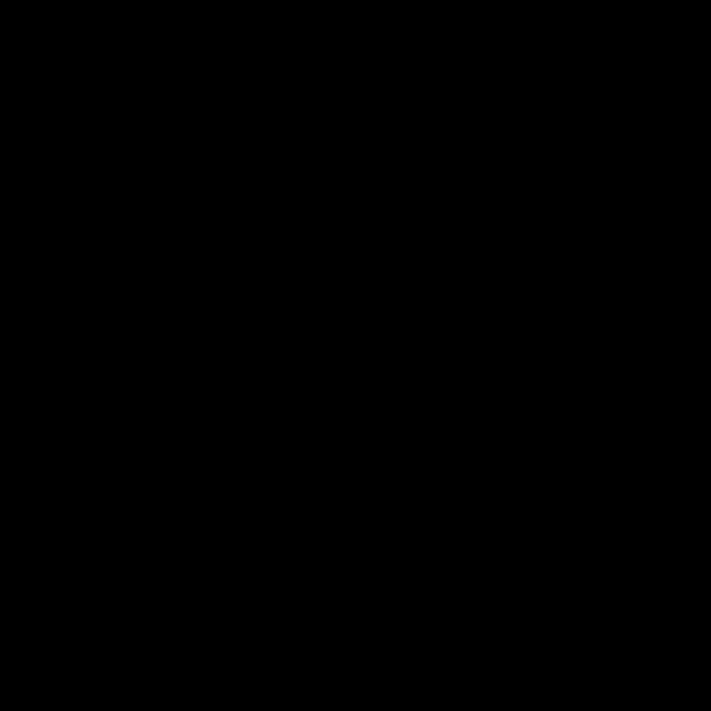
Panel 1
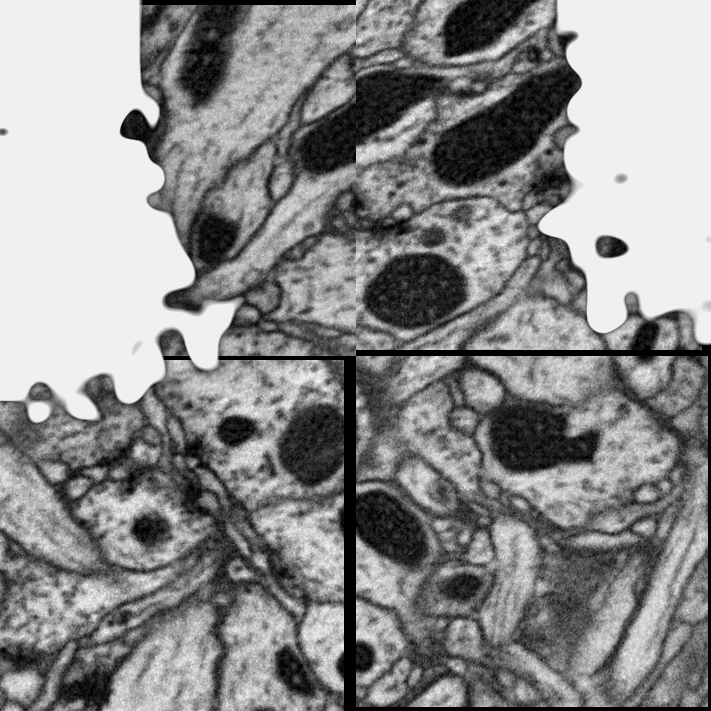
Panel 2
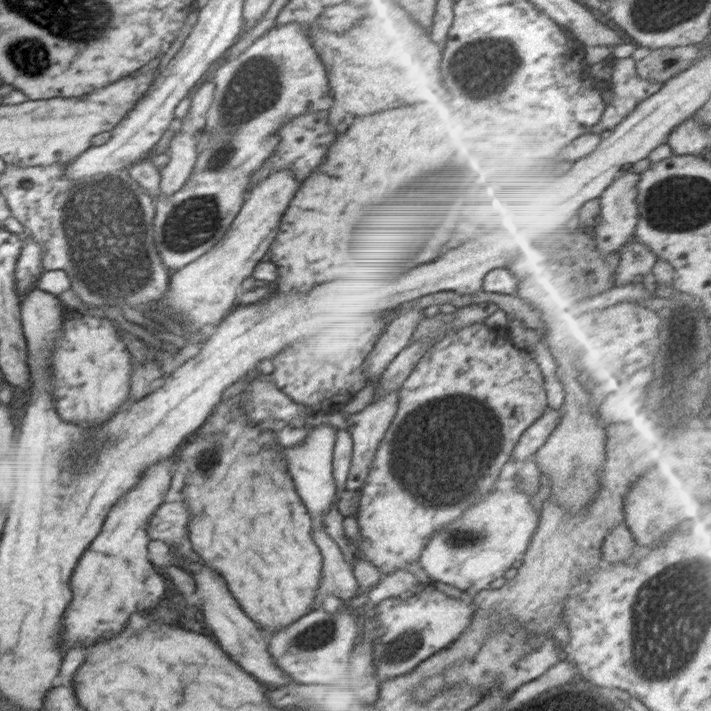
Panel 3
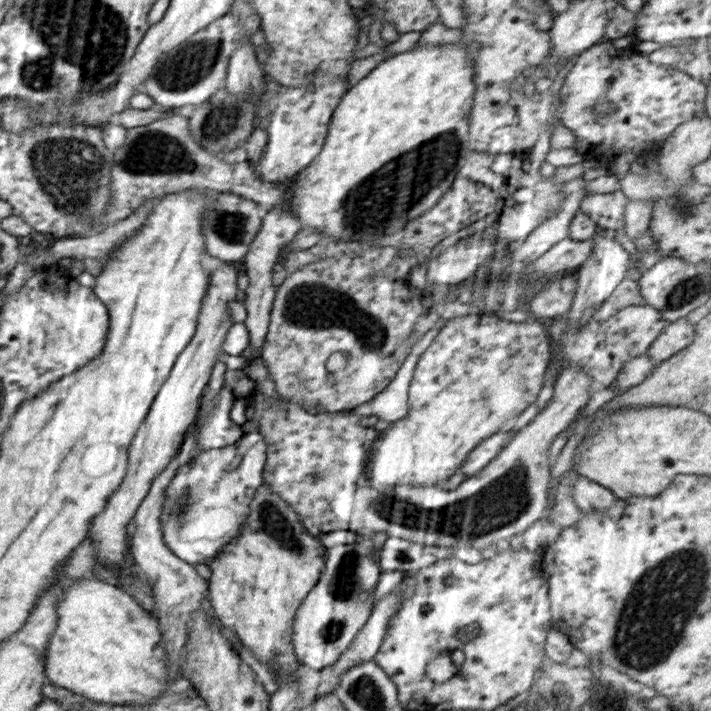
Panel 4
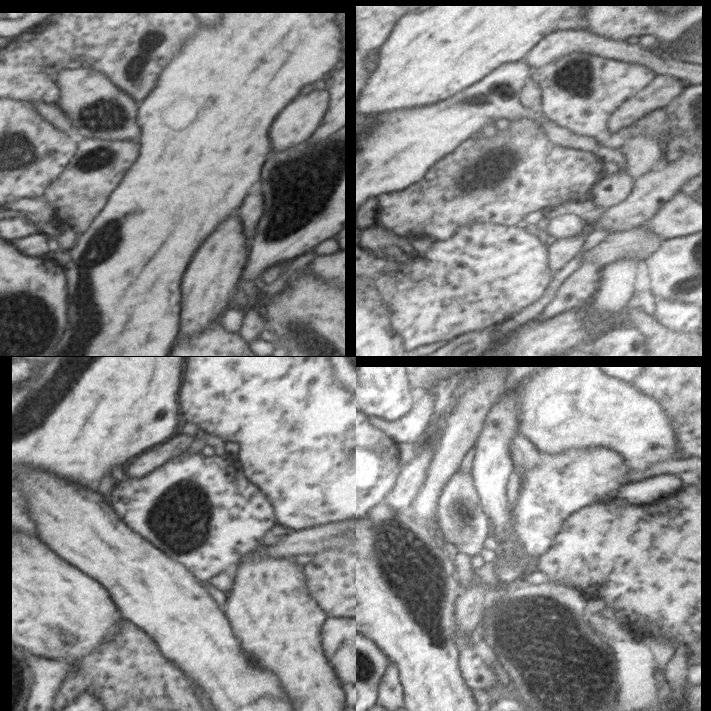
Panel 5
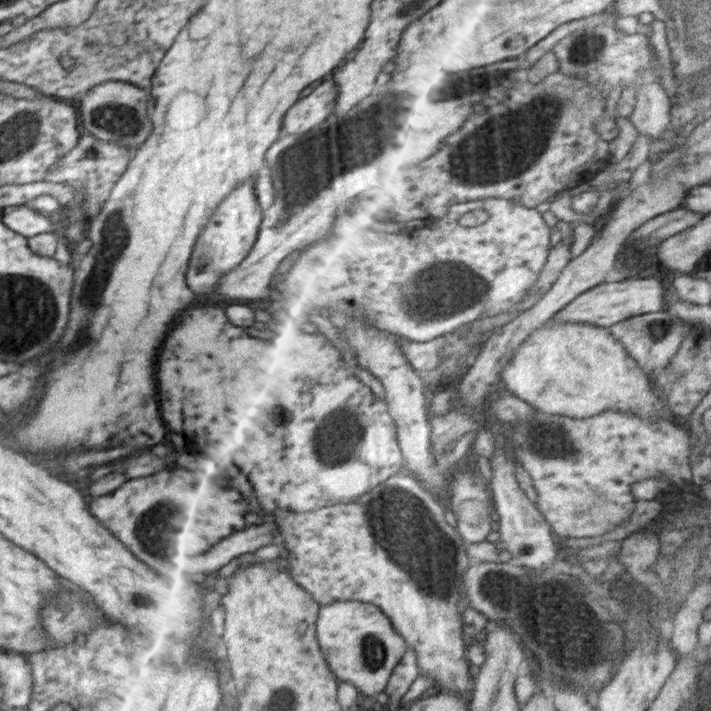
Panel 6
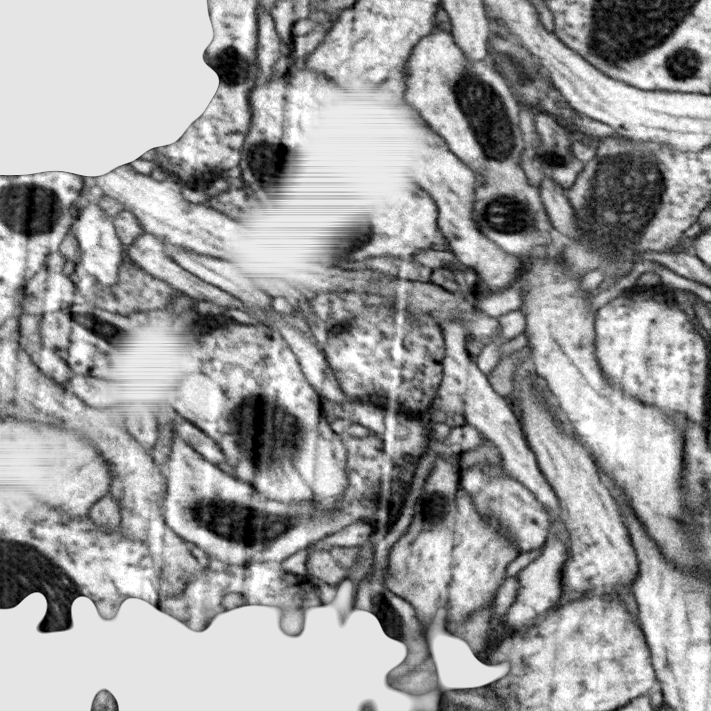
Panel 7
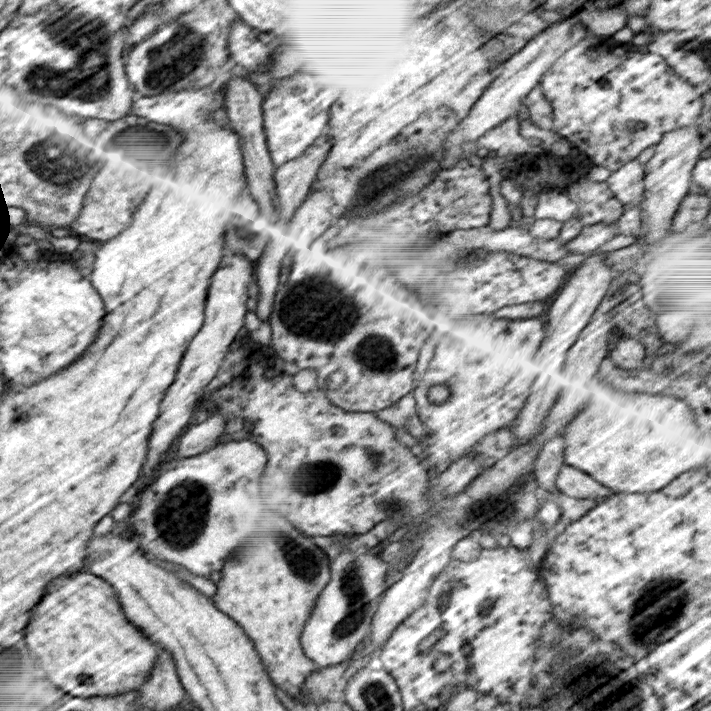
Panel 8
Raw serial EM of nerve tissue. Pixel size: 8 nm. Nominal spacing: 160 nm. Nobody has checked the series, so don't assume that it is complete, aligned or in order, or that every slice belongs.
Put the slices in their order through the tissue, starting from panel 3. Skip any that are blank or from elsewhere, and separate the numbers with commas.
3, 7, 4, 8, 5, 6, 2

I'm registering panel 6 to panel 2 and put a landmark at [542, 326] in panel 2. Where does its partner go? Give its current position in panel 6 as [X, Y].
[555, 324]

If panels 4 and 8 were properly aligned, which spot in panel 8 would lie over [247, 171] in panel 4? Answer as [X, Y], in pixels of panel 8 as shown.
[241, 168]

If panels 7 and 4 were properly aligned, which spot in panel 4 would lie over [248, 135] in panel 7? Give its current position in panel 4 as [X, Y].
[462, 135]

